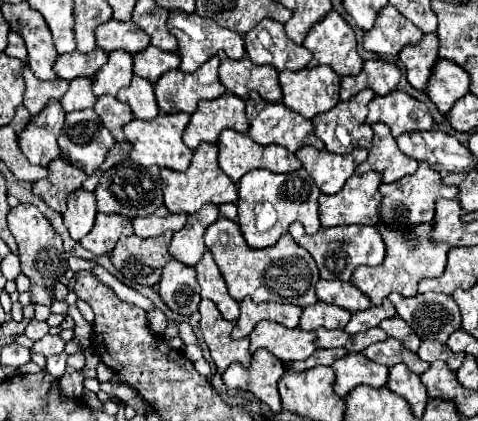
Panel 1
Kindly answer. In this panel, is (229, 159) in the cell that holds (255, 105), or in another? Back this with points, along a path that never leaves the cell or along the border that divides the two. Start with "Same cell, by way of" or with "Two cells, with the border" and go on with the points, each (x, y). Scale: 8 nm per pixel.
Two cells, with the border (247, 133), (254, 141), (256, 141), (256, 143), (259, 143), (260, 145), (281, 145), (282, 147), (288, 149), (289, 152), (295, 153)

